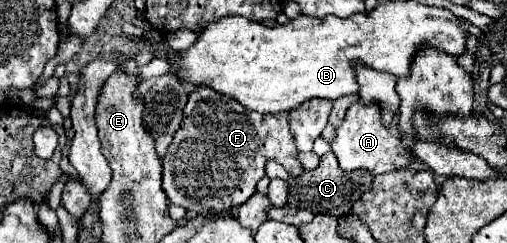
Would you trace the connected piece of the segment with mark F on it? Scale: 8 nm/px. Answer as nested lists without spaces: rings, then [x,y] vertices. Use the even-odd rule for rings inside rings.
[[[194,88],[184,106],[182,124],[162,160],[162,188],[170,204],[194,214],[206,214],[208,210],[222,212],[230,206],[240,206],[256,192],[268,158],[286,166],[290,176],[300,176],[304,168],[298,160],[298,148],[294,148],[288,114],[290,112],[278,112],[266,116],[250,112],[242,108],[238,100],[230,100],[230,96],[222,96],[212,88]]]

